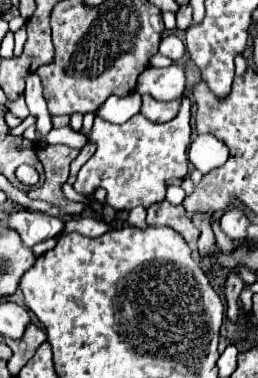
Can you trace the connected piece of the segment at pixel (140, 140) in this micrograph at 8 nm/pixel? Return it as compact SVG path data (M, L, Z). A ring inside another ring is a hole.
M183 98L179 114L165 122L155 124L143 114L133 116L125 124L111 124L103 118L95 118L89 132L89 140L97 144L97 152L83 164L73 188L91 198L91 208L101 212L101 204L93 198L95 188L107 190L107 204L115 210L133 210L135 206L151 206L165 200L165 180L187 176L187 148L191 142L191 100Z

